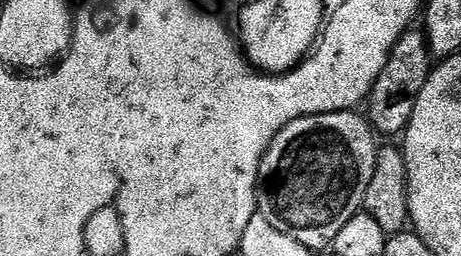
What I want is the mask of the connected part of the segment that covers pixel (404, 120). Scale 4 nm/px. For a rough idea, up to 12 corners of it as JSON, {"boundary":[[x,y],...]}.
{"boundary":[[424,29],[389,53],[367,118],[404,135],[435,55]]}

